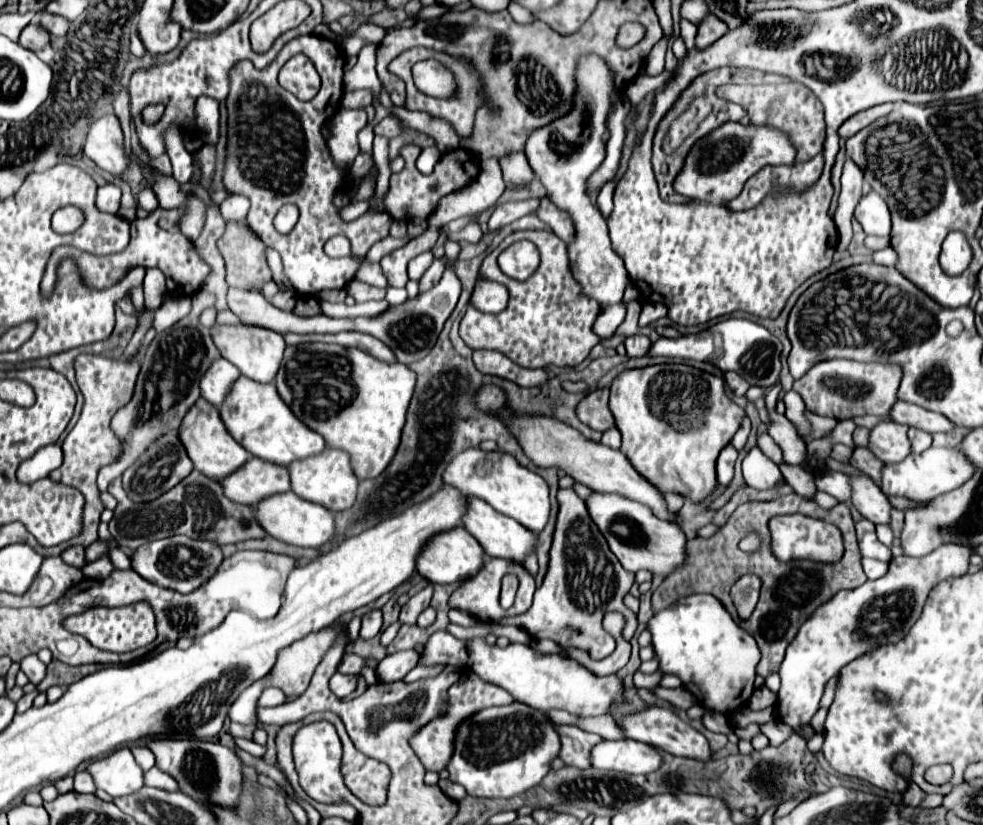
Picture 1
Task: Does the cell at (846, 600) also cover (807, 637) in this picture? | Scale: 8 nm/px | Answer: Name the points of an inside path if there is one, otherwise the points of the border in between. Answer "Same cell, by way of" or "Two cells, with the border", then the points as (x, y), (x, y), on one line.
Same cell, by way of (833, 626)

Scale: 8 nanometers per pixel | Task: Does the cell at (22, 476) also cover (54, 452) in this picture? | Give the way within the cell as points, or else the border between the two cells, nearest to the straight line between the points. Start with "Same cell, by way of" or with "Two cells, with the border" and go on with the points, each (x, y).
Same cell, by way of (36, 465)

